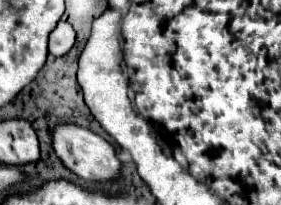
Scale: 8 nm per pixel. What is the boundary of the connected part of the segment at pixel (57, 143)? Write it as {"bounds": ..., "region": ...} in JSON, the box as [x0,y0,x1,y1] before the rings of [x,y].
{"bounds":[54,124,122,182],"region":[[[58,124],[54,128],[54,152],[64,162],[66,168],[70,168],[76,176],[80,176],[86,182],[108,182],[116,180],[120,176],[122,164],[116,158],[116,150],[110,142],[106,142],[102,136],[76,126],[76,124]]]}

